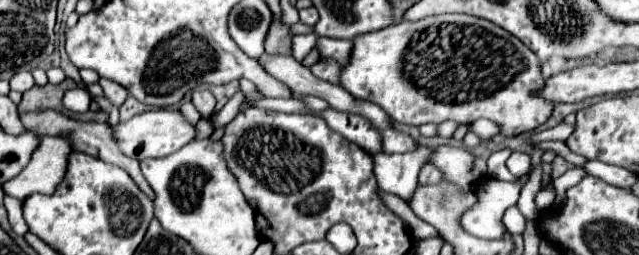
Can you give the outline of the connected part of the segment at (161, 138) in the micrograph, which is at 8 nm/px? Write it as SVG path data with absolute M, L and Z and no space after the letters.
M157 109L157 111L147 111L141 115L131 117L125 123L113 125L113 139L117 141L117 147L121 153L127 157L133 157L137 161L143 159L157 159L157 157L167 157L169 153L181 149L195 137L195 125L189 125L183 115L175 109Z

